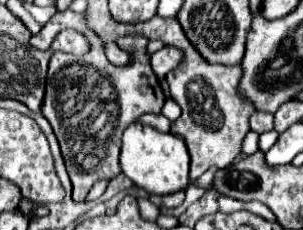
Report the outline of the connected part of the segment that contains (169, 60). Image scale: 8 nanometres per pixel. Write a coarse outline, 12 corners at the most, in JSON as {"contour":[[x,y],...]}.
{"contour":[[161,48],[151,56],[159,78],[179,64],[177,48]]}

